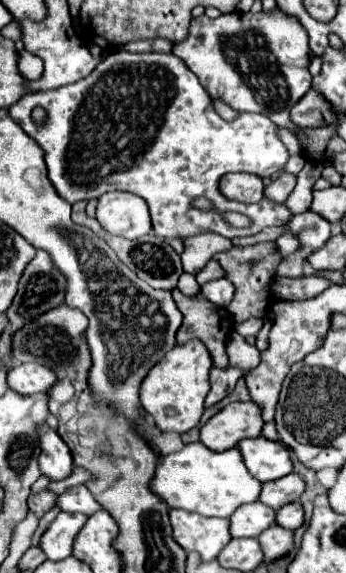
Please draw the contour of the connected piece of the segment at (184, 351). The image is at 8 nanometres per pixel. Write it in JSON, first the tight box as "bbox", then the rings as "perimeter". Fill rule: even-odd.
{"bbox":[140,341,212,433],"perimeter":[[[190,341],[186,345],[176,345],[174,351],[152,367],[140,385],[140,403],[154,417],[160,431],[186,433],[200,423],[204,413],[204,401],[210,389],[208,371],[212,369],[210,353],[202,341]]]}

